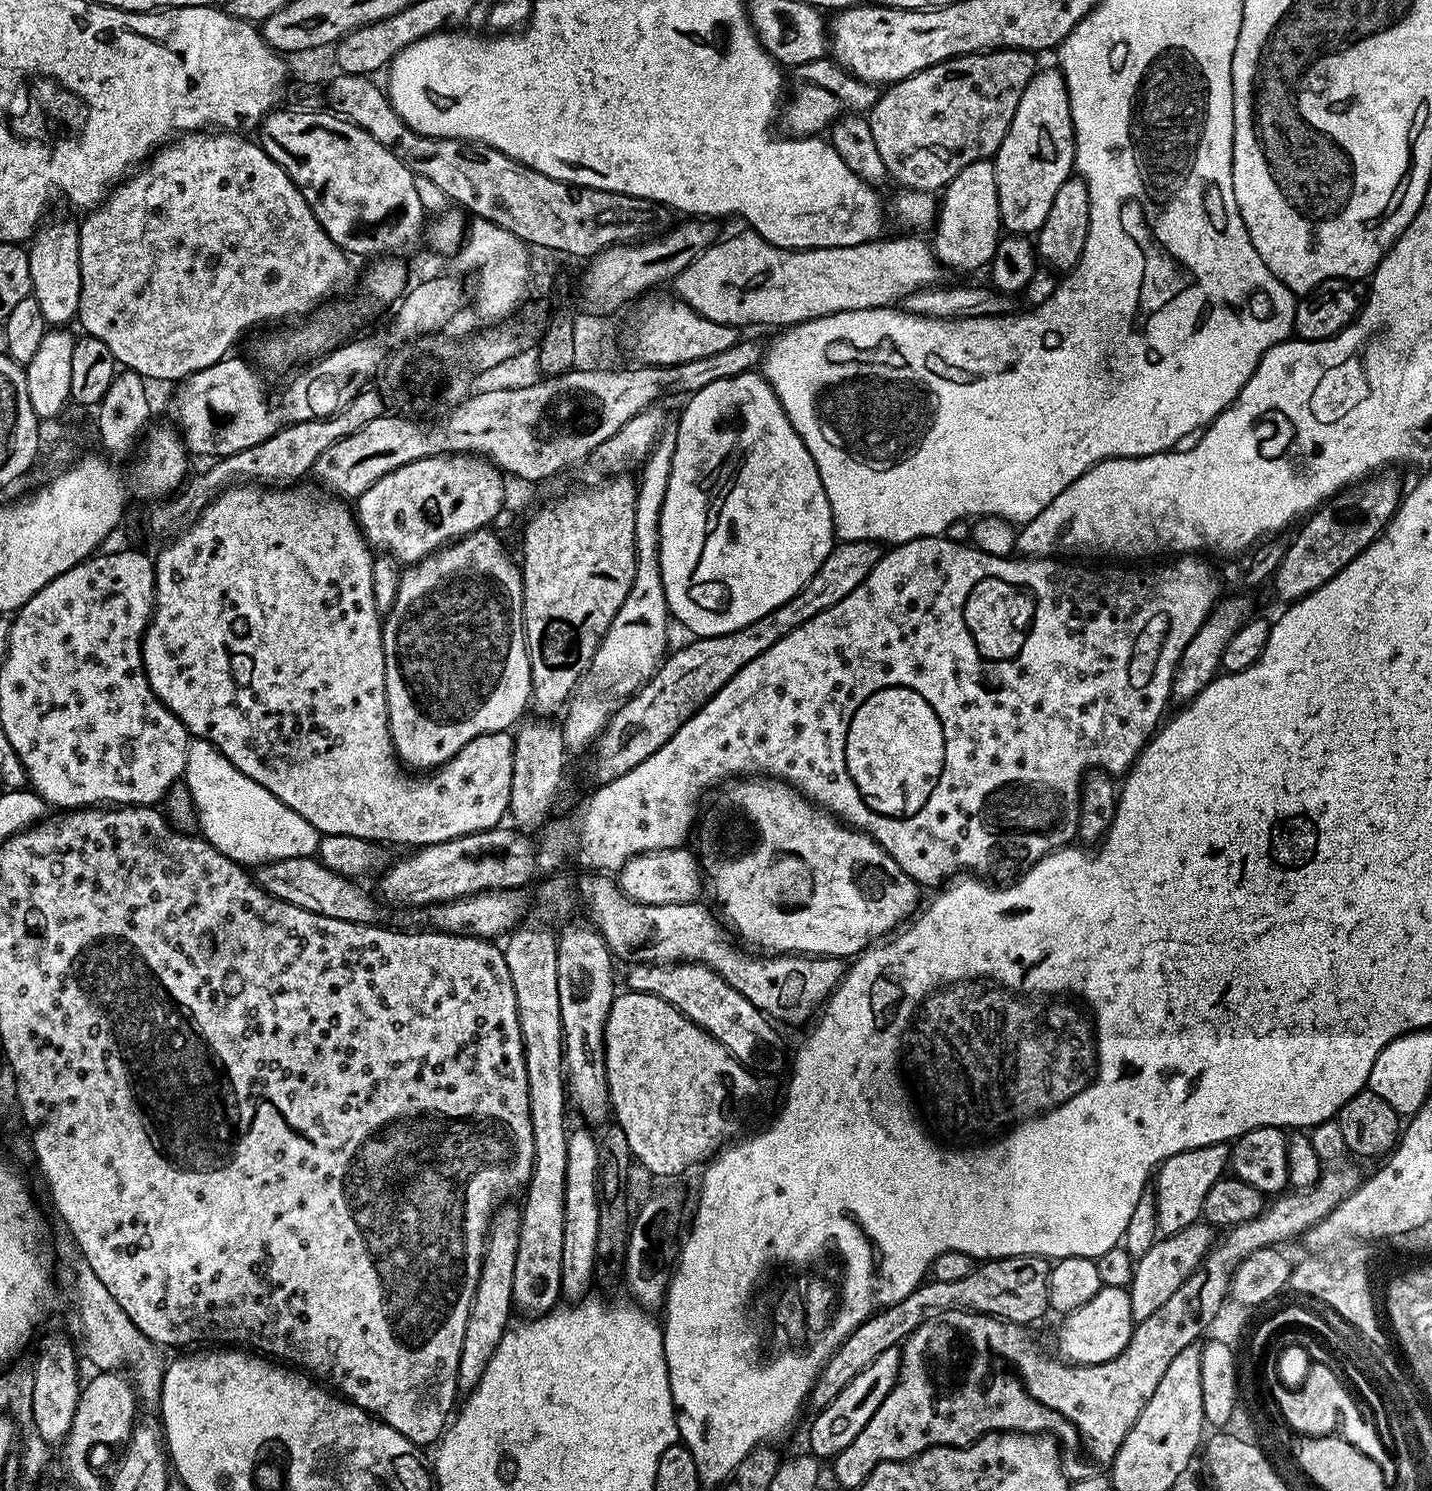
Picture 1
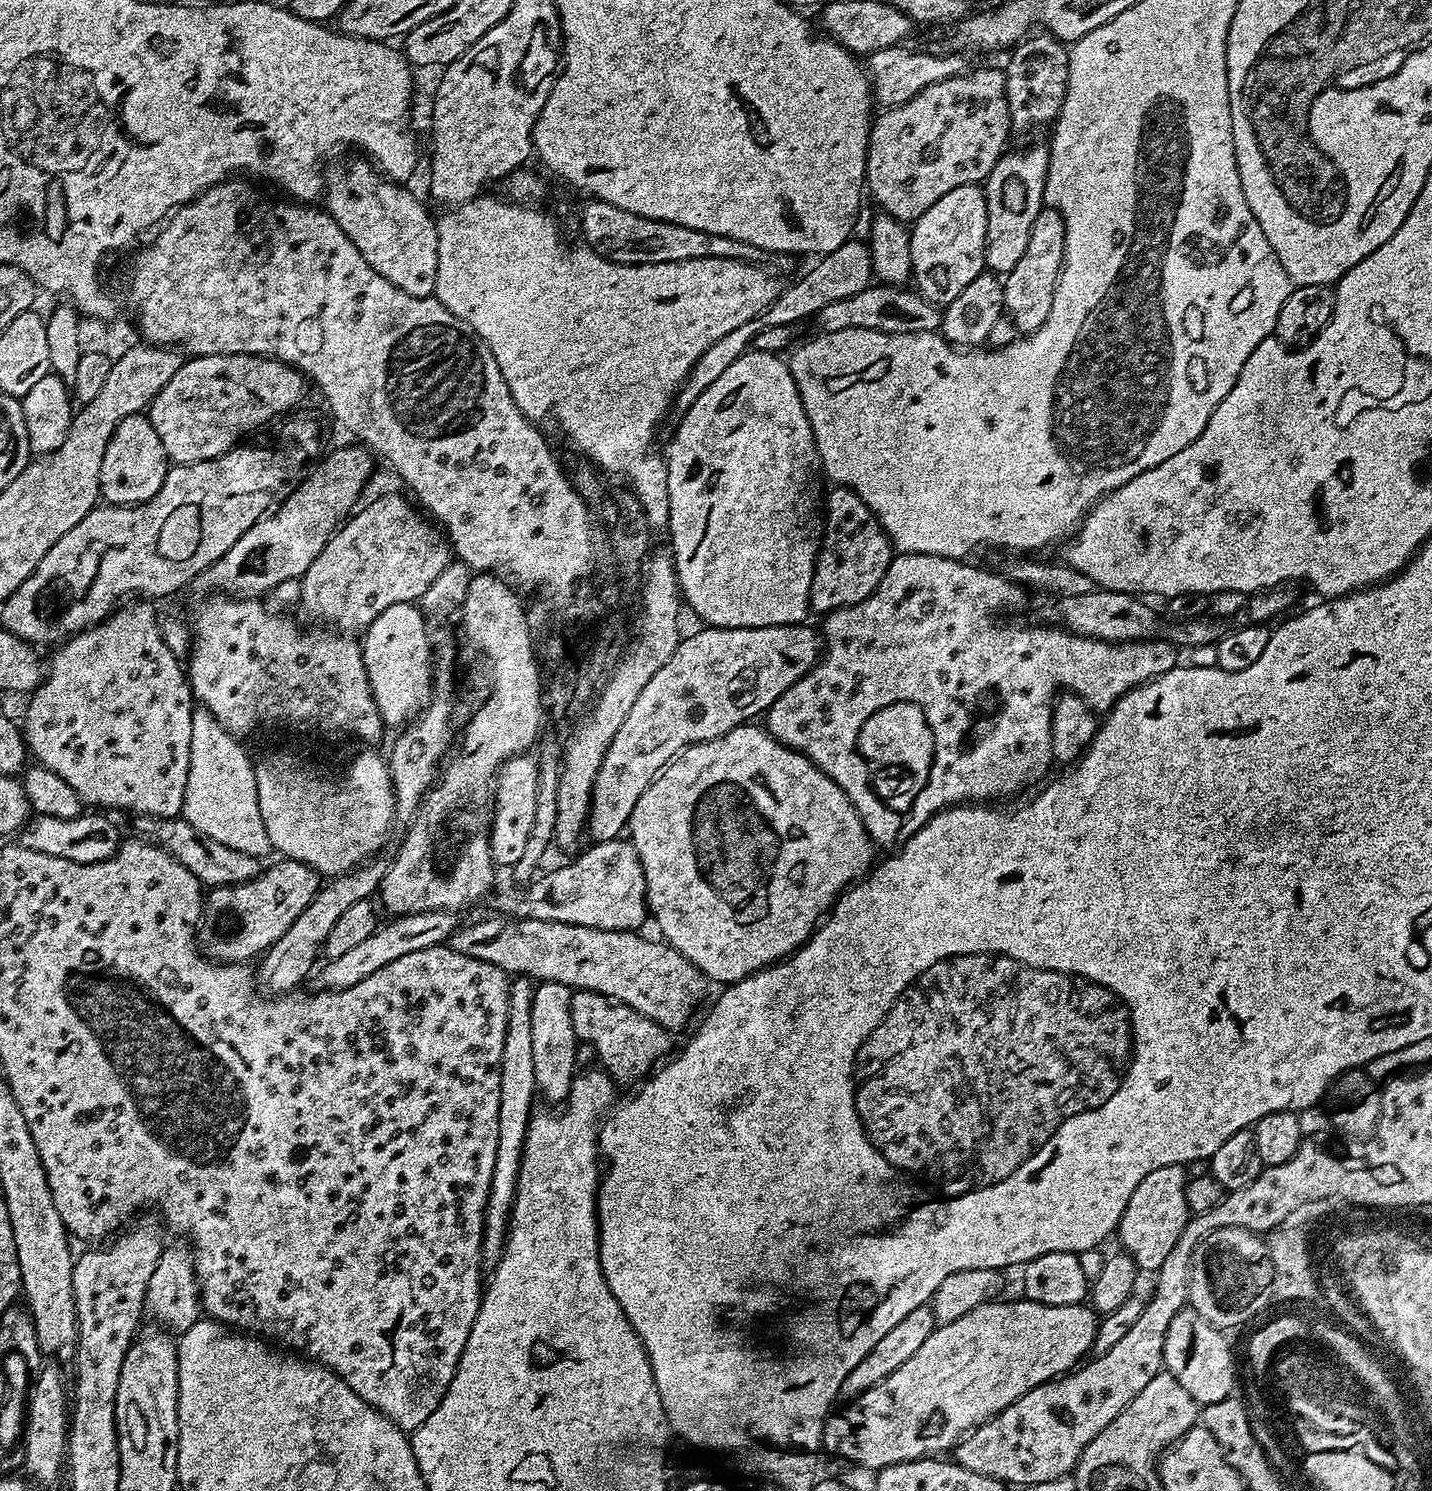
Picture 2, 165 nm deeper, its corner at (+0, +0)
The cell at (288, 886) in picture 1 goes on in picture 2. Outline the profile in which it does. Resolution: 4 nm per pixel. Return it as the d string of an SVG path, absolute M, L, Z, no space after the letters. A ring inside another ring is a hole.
M137 815L135 820L136 828L140 831L137 833L141 837L166 849L174 859L182 862L182 866L186 866L186 870L190 870L190 874L194 874L194 878L200 880L201 885L209 889L250 882L262 871L261 861L257 857L242 854L242 850L233 850L231 846L222 846L222 842L214 842L214 838L206 838L206 834L194 830L194 826L190 826L188 820L183 818L159 820L157 816L142 815Z

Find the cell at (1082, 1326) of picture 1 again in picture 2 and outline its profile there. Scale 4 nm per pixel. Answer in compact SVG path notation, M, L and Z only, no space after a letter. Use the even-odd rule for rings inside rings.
M1027 1298L1004 1299L980 1304L956 1322L935 1328L930 1338L918 1346L914 1358L902 1362L894 1374L882 1378L873 1388L845 1403L841 1412L833 1411L824 1421L823 1451L837 1452L842 1459L871 1470L951 1453L972 1429L1006 1410L1006 1406L1039 1384L1071 1373L1091 1353L1098 1313L1087 1303L1046 1306Z

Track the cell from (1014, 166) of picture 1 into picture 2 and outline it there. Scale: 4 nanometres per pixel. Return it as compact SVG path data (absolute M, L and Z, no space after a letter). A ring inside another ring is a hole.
M1036 144L1033 148L1024 148L1021 152L1005 151L1000 160L990 170L987 180L983 181L986 198L986 254L984 262L989 272L1007 274L1018 266L1018 258L1030 242L1030 230L1034 218L1046 207L1044 187L1048 177L1049 145Z

